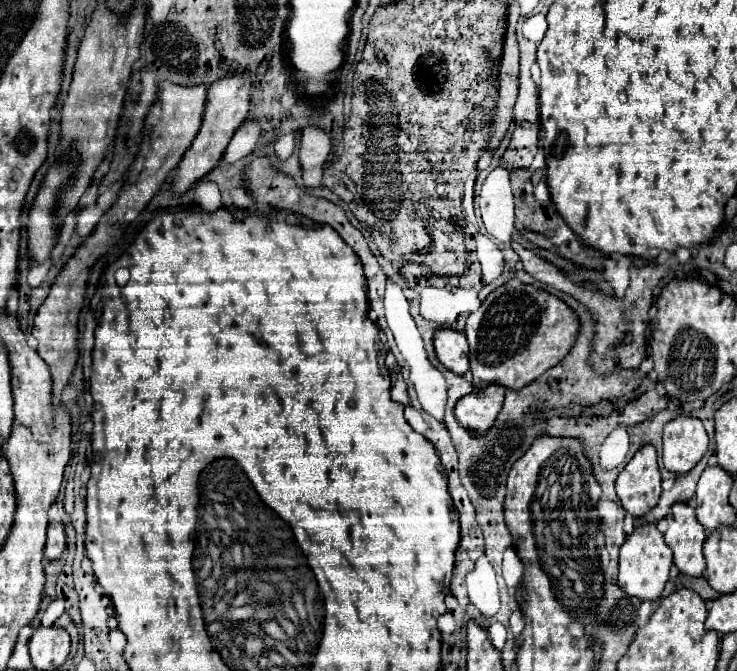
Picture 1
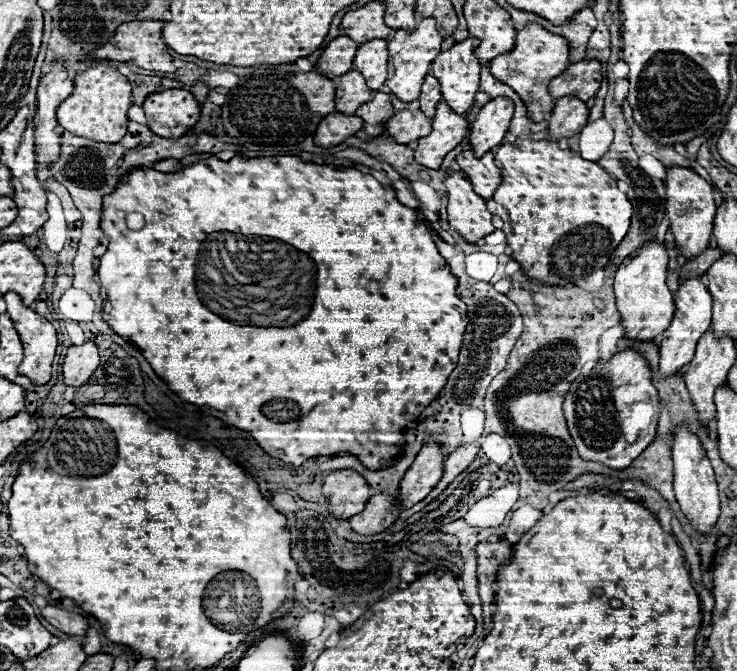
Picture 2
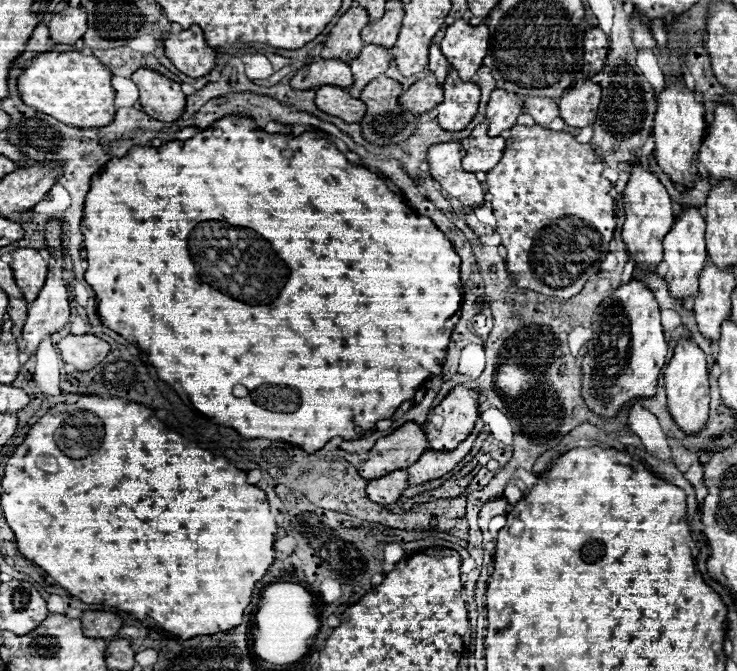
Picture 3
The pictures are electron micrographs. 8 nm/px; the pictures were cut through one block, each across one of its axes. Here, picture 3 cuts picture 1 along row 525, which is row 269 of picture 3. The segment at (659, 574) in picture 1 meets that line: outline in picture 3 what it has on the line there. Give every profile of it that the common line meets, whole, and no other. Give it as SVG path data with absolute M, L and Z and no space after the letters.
M632 164L630 178L622 194L622 202L626 212L622 224L622 240L626 242L626 250L630 258L636 262L636 266L640 266L642 270L656 270L656 266L662 260L662 238L674 224L670 196L656 174L648 172L642 164Z

